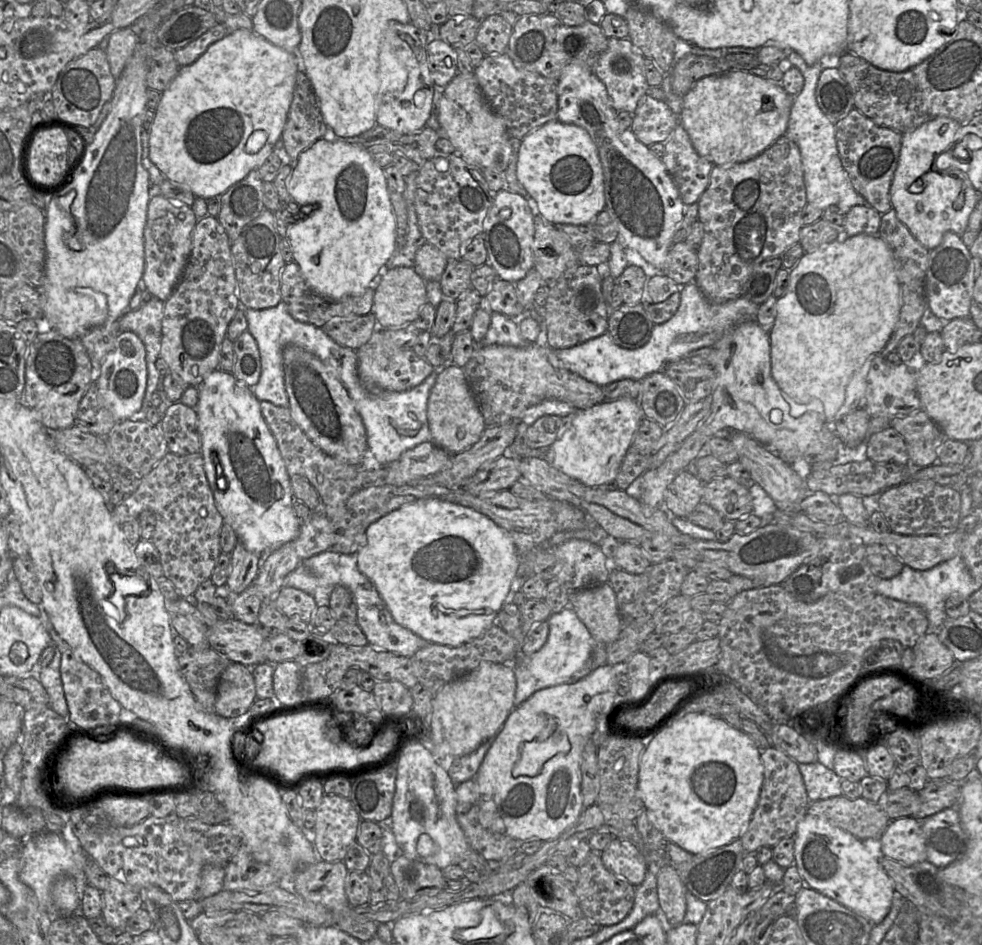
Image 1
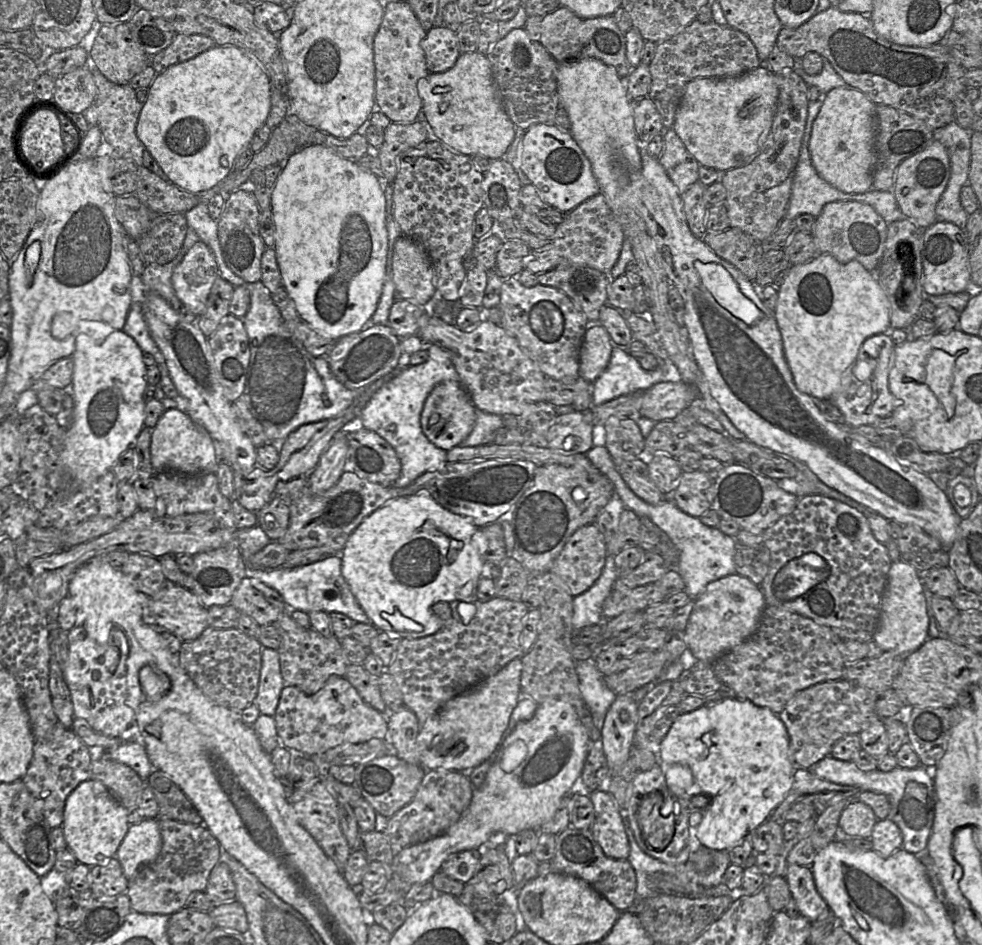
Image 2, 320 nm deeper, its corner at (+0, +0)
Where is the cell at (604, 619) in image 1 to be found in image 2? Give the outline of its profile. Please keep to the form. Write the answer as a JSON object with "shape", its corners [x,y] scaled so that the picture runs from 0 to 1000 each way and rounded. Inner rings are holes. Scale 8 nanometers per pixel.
{"shape":[[[628,735],[616,757],[612,772],[614,795],[620,813],[631,811],[640,804],[649,762],[650,745],[644,735]]]}

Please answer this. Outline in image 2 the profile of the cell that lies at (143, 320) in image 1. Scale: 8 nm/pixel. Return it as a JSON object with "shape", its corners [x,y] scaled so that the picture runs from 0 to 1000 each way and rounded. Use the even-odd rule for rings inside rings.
{"shape":[[[192,240],[185,262],[175,276],[166,280],[150,279],[144,292],[135,291],[135,320],[144,320],[147,311],[158,310],[167,315],[183,332],[196,333],[195,330],[187,328],[186,321],[180,315],[174,294],[177,284],[203,254],[202,248]]]}

